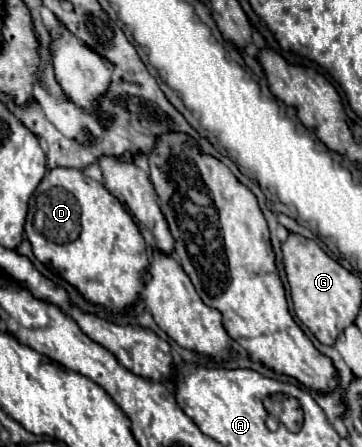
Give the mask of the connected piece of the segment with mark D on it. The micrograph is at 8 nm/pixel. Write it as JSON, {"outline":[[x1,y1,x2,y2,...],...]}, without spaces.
{"outline":[[56,167,44,175,28,201,24,233,34,249,36,259,60,273,60,277,72,283,88,301,106,307,110,301,110,307,114,311,122,311,140,295,140,285,144,283,140,269,148,265,148,245,126,207,112,193,108,193,102,183,86,177,82,169]]}

